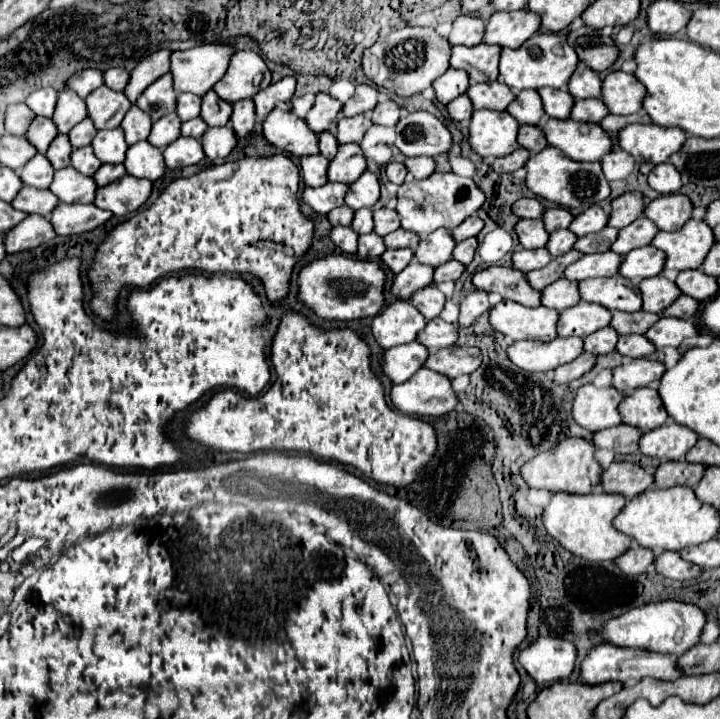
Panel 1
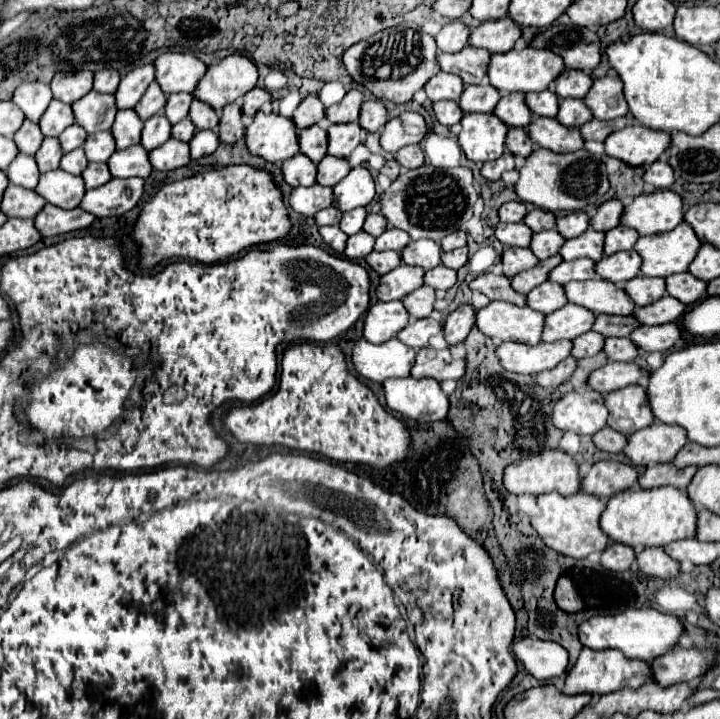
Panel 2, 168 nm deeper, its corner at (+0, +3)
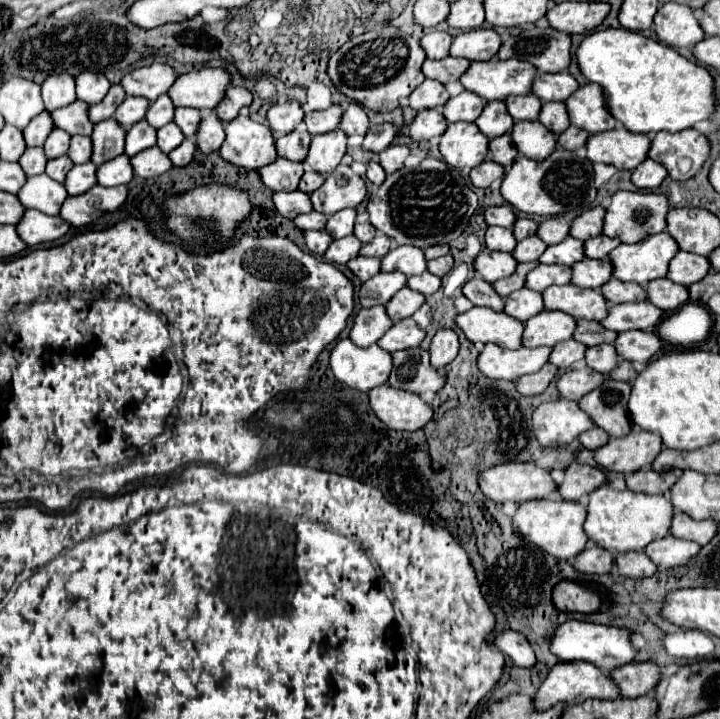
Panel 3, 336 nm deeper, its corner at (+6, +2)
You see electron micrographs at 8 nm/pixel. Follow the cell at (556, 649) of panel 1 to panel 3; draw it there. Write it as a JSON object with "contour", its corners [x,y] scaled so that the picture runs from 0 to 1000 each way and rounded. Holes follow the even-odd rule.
{"contour":[[[700,876],[689,887],[689,898],[700,912],[708,912],[717,926],[722,929],[744,926],[744,910],[736,904],[736,896],[731,893],[731,887],[725,887],[725,882],[714,876]]]}

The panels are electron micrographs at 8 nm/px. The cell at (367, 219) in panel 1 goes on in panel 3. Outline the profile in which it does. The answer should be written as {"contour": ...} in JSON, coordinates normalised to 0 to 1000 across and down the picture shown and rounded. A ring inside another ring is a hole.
{"contour":[[[489,289],[472,292],[472,295],[467,295],[464,300],[456,303],[453,323],[456,323],[461,331],[486,328],[486,325],[489,325],[489,317],[492,317],[492,303],[494,303],[494,292],[489,292]]]}

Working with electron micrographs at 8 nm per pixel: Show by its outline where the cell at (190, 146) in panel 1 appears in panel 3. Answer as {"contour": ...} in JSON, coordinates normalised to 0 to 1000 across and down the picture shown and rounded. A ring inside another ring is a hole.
{"contour":[[[219,203],[197,209],[194,214],[183,217],[181,225],[183,225],[186,236],[189,236],[189,245],[197,245],[197,248],[222,245],[222,242],[233,239],[242,231],[239,223],[233,220],[233,214],[228,214],[225,209],[219,209]]]}

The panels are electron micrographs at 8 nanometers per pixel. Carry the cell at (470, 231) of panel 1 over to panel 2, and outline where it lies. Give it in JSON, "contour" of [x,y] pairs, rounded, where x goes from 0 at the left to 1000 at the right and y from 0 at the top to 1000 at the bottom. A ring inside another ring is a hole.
{"contour":[[[633,321],[633,324],[628,324],[611,335],[614,349],[628,349],[628,346],[636,346],[644,341],[647,341],[647,324],[644,321]]]}

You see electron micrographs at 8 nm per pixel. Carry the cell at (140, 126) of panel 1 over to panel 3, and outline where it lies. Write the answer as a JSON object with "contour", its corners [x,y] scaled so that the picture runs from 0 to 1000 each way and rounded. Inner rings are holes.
{"contour":[[[150,164],[150,167],[131,172],[128,225],[133,231],[139,231],[142,225],[172,214],[172,192],[175,192],[175,181],[158,164]]]}

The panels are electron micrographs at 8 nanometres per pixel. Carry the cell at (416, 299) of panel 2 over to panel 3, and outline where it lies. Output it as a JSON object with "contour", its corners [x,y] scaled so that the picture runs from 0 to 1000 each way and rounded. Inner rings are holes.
{"contour":[[[561,401],[536,423],[536,434],[544,442],[544,448],[553,448],[558,442],[572,439],[583,426],[589,423],[589,412],[572,401]]]}

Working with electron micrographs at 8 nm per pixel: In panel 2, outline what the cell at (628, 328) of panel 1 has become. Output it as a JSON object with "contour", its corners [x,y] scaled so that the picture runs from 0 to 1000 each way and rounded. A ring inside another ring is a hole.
{"contour":[[[828,438],[822,460],[839,469],[872,469],[886,455],[886,446],[875,438]]]}

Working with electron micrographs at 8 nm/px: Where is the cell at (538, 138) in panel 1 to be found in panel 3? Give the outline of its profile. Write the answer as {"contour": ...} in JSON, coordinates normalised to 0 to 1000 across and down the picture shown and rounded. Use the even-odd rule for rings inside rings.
{"contour":[[[697,186],[686,195],[681,195],[681,217],[686,225],[697,228],[700,234],[708,234],[711,225],[717,223],[719,217],[719,209],[708,192],[708,186]]]}

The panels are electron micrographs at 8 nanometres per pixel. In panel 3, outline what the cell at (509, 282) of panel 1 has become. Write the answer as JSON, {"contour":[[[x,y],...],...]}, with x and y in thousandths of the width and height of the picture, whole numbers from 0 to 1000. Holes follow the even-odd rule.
{"contour":[[[658,384],[653,392],[647,392],[647,398],[642,401],[642,409],[658,423],[658,426],[678,426],[683,431],[700,431],[700,417],[689,409],[686,398],[681,392],[675,392],[667,384]]]}

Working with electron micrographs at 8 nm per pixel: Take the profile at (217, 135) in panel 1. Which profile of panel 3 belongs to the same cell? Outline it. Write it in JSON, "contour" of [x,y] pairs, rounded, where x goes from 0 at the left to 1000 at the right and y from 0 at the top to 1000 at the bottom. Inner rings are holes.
{"contour":[[[258,192],[244,209],[239,209],[233,217],[239,223],[242,231],[258,231],[267,225],[269,220],[269,211],[272,211],[272,195],[269,192]]]}

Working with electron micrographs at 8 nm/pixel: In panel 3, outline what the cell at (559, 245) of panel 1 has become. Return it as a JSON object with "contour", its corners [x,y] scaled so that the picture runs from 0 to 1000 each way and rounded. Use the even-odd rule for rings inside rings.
{"contour":[[[736,328],[736,331],[728,331],[725,337],[719,337],[719,342],[714,348],[714,359],[719,364],[739,364],[739,362],[747,362],[756,348],[758,348],[758,339],[747,328]]]}

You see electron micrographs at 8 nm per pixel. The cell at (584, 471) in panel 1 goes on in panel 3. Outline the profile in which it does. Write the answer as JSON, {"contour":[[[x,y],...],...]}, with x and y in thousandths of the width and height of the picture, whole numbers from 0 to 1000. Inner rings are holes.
{"contour":[[[708,643],[672,654],[667,659],[667,679],[672,690],[686,698],[728,698],[761,693],[772,684],[772,670],[764,654],[744,643]]]}

